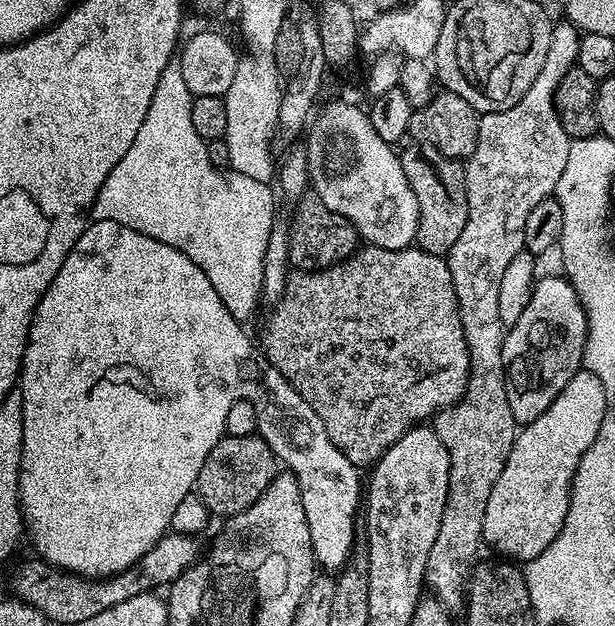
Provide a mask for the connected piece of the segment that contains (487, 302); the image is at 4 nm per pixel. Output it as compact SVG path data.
M565 21L555 22L550 32L552 41L548 45L548 54L544 56L544 65L540 65L540 73L536 73L536 81L528 85L528 93L524 93L524 97L520 97L516 105L503 111L485 112L479 118L476 149L464 163L468 221L464 221L464 233L460 233L456 245L452 245L449 255L445 256L452 273L452 285L458 302L460 325L464 329L464 341L470 354L470 380L462 400L439 411L432 419L434 431L440 437L440 441L444 441L444 449L448 449L450 472L448 497L444 501L444 517L440 517L440 533L436 533L436 541L432 541L432 550L428 552L424 583L429 594L439 599L447 609L463 606L464 590L468 585L471 570L479 558L478 545L483 542L482 522L485 505L489 494L492 493L492 487L496 485L497 478L505 467L505 462L508 461L516 434L512 409L508 409L506 374L502 360L504 328L500 321L500 281L504 277L504 269L508 269L512 262L512 257L516 257L524 249L524 221L528 213L532 213L532 209L536 209L540 201L554 195L556 185L560 181L560 173L564 173L564 164L568 162L571 137L564 133L564 125L558 119L554 94L560 81L564 81L564 73L568 73L568 69L572 69L578 62L580 32L578 28Z

